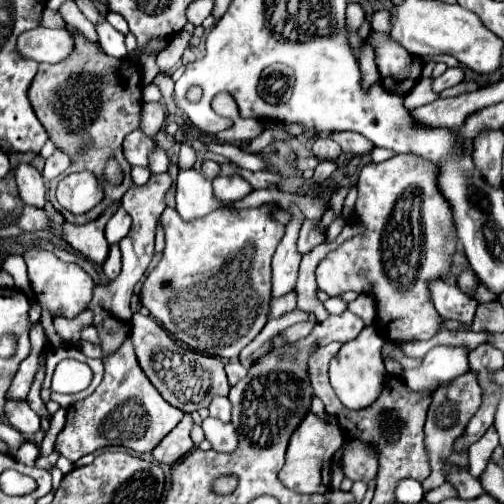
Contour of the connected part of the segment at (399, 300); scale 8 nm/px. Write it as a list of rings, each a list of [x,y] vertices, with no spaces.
[[[398,154],[380,164],[366,164],[358,176],[358,200],[354,206],[354,216],[350,216],[350,222],[362,226],[364,232],[328,252],[328,256],[316,268],[318,288],[322,288],[328,296],[338,296],[348,290],[374,296],[376,330],[380,330],[380,334],[394,344],[428,340],[442,328],[444,322],[432,304],[428,284],[432,280],[444,280],[446,274],[450,274],[452,254],[458,248],[458,238],[452,206],[440,192],[436,172],[434,162],[414,154]]]

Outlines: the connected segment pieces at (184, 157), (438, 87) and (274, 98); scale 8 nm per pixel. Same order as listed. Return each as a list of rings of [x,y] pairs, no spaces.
[[[187,142],[182,143],[177,158],[178,167],[182,169],[192,168],[196,159],[194,149]]]
[[[448,68],[440,78],[434,80],[432,88],[434,88],[436,92],[442,92],[442,90],[446,90],[446,88],[450,88],[450,86],[460,84],[462,80],[464,80],[464,72],[462,72],[462,68]]]
[[[272,64],[264,70],[258,90],[266,102],[278,104],[278,102],[286,102],[290,98],[292,86],[294,86],[292,68],[284,66],[284,64]]]

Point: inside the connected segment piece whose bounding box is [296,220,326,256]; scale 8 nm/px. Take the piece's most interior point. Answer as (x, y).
(310, 236)

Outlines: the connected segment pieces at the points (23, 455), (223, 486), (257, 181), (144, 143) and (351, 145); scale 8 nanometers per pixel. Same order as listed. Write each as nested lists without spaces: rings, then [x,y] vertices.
[[[26,442],[26,444],[18,450],[16,460],[18,460],[18,462],[22,462],[22,464],[28,464],[28,466],[34,466],[34,462],[36,462],[38,454],[40,454],[38,446],[36,446],[36,444],[32,444],[32,442]]]
[[[222,476],[222,478],[216,478],[216,482],[214,482],[214,492],[218,492],[218,494],[228,494],[230,490],[234,490],[236,488],[236,482],[238,482],[238,478],[236,476]]]
[[[239,168],[236,172],[247,180],[255,190],[268,188],[271,184],[275,184],[277,187],[281,185],[281,176],[268,171],[252,172]]]
[[[134,130],[128,134],[128,138],[124,138],[124,156],[130,164],[140,164],[140,166],[148,166],[148,152],[156,146],[156,142],[152,138],[148,138],[142,130]]]
[[[334,132],[334,134],[330,134],[330,138],[340,144],[342,152],[348,152],[348,154],[364,154],[374,148],[372,142],[368,142],[368,138],[356,134],[356,132]]]

